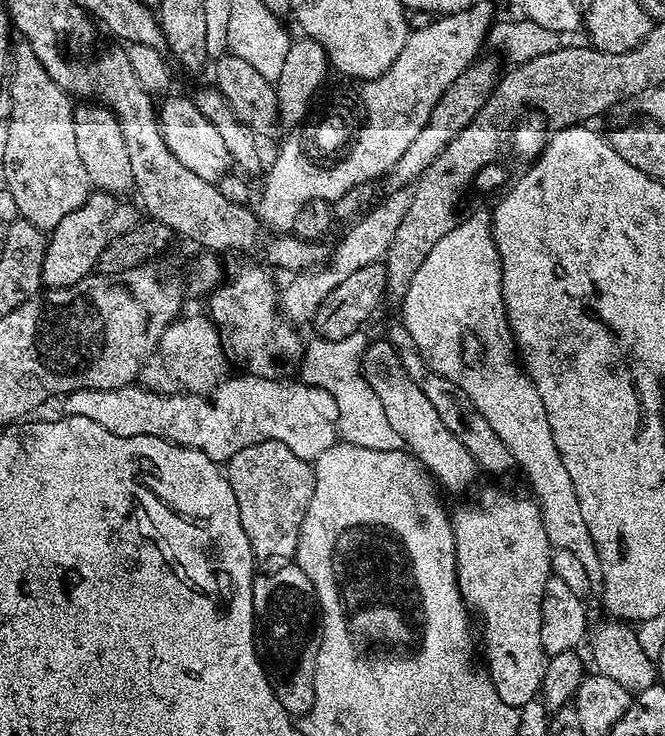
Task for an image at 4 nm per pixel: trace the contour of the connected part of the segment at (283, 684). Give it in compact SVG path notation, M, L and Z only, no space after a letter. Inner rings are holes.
M294 562L285 563L283 566L276 566L273 572L261 571L253 575L252 578L252 605L254 606L254 635L256 638L256 651L260 653L260 663L264 665L264 670L268 674L268 679L272 682L272 689L278 698L280 705L285 708L289 716L293 718L303 718L314 706L314 666L318 658L318 646L320 645L320 630L322 627L322 617L320 605L316 602L316 591L314 586L310 586L310 578L302 574L302 570Z

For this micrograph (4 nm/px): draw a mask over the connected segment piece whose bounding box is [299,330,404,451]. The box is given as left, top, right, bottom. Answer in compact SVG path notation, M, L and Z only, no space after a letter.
M365 331L355 332L346 338L327 340L313 337L305 343L304 357L300 363L301 381L326 390L334 398L337 415L337 431L345 443L364 446L374 450L403 449L400 434L395 433L394 426L386 419L386 412L378 402L374 388L365 380L363 373L363 356L370 343Z

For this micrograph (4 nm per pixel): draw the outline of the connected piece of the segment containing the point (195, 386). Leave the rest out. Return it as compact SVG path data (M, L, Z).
M207 315L186 316L177 318L165 330L160 339L160 345L156 347L156 351L144 367L143 383L153 392L211 394L229 375L230 361L220 338L220 329Z

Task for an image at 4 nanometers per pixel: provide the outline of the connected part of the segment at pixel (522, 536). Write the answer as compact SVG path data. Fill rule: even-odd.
M488 492L481 504L464 504L457 512L451 513L452 528L456 531L456 585L460 588L460 597L475 615L477 612L484 616L484 656L488 659L488 679L494 690L498 690L498 698L502 698L506 706L517 710L537 699L544 677L546 655L539 631L543 622L543 592L550 575L547 555L536 552L533 556L524 556L524 548L530 547L532 540L544 542L548 538L543 526L532 528L532 520L534 524L534 518L540 515L540 505L535 499L525 496Z

